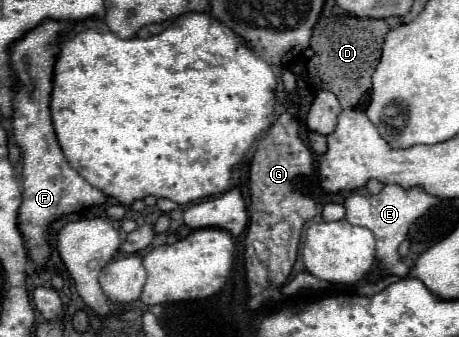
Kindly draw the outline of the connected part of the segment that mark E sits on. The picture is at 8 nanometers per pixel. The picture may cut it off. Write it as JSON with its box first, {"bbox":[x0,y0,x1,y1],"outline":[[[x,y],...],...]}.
{"bbox":[344,184,440,280],"outline":[[[388,184],[382,188],[380,194],[366,194],[366,196],[358,192],[350,192],[350,196],[344,200],[344,208],[346,208],[344,220],[356,226],[370,228],[376,236],[376,258],[382,262],[382,272],[372,280],[378,280],[382,274],[408,274],[408,266],[402,264],[398,256],[398,246],[402,240],[406,240],[408,228],[414,224],[414,220],[418,220],[426,210],[436,206],[438,200],[440,200],[438,196],[428,194],[420,186],[402,188],[398,184]]]}

